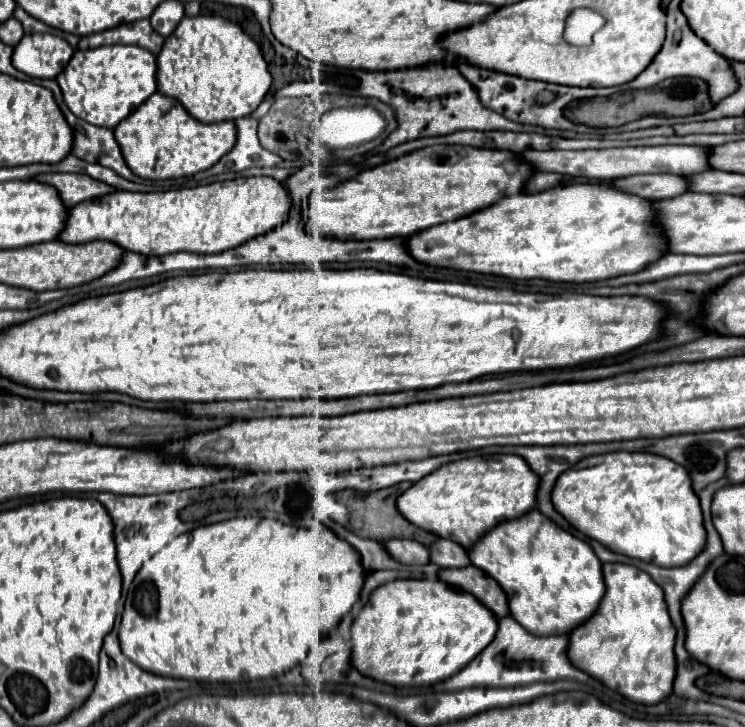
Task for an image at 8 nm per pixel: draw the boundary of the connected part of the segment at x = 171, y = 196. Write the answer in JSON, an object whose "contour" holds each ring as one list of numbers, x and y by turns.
{"contour":[[266,176,148,194,120,190,102,196,102,200,90,200,70,208,70,220,66,220,66,232,62,232,60,240,68,244,108,240,146,256,174,252,218,254,282,226,290,218,290,210,290,192,282,182]]}

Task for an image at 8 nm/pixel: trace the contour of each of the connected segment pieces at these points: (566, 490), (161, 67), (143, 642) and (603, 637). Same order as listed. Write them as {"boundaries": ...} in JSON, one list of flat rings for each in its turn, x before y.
{"boundaries":[[[608,452,592,456,592,466,566,470,554,490,554,508,582,534,598,540,608,550,652,562,664,568,688,564,706,546,706,530,700,508,700,498,692,490,690,472,680,464,650,452]],[[192,16,182,18,172,36,166,38,162,52,158,54,158,92,172,96,200,122,222,122,250,116,270,90,272,78,268,64,262,58,258,44,236,24,222,16]],[[258,516,232,518,174,538,140,568,124,604,120,646,142,670,170,678,242,682,278,676,304,662,312,642,338,626,362,586,360,556,324,524,296,528]],[[604,564,602,572,606,596,602,598,598,612,570,634,570,662,632,702,658,704,672,694,676,676,676,630,662,588,658,588,646,572,634,566]]]}

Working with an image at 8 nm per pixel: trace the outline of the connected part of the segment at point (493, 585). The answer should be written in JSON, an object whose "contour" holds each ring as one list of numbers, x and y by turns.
{"contour":[[466,566,466,568,450,568,450,570,440,570,440,580,446,580,446,584,462,588,464,592,470,592,472,596,478,596,490,612,494,612,498,618,510,614,508,610,508,600,498,582,490,576,486,576,480,568]]}

